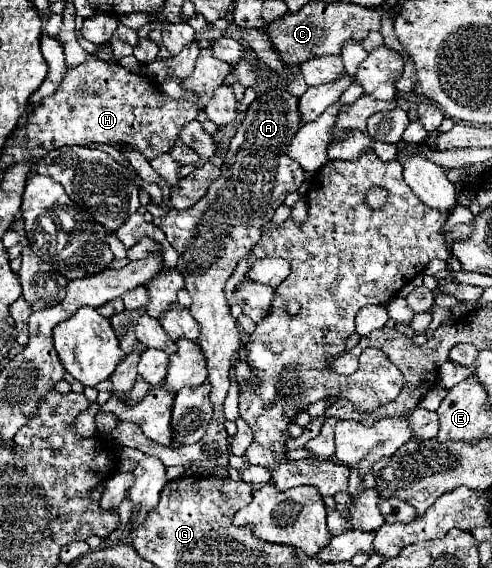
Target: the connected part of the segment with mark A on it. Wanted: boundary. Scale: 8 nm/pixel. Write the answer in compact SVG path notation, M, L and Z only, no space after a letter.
M272 85L256 95L254 103L246 111L244 121L238 125L236 135L230 141L224 157L222 177L208 187L208 193L192 209L170 209L166 215L152 219L152 223L166 233L170 245L180 255L178 271L184 275L186 291L192 297L190 313L202 327L198 345L206 357L208 383L212 385L210 403L214 407L214 415L204 437L198 443L180 449L168 449L152 443L148 437L144 437L144 433L140 433L140 427L126 421L120 421L110 435L118 445L134 447L142 453L154 455L166 467L182 465L198 469L208 477L218 477L220 481L228 479L230 445L228 433L224 429L226 419L222 405L230 389L228 373L232 367L232 359L238 355L242 339L238 323L232 319L230 307L224 299L224 285L236 269L238 261L248 255L250 249L260 241L262 225L272 219L274 209L284 203L288 191L296 191L302 183L308 181L304 167L288 157L290 141L302 123L298 101L300 99L282 85Z

